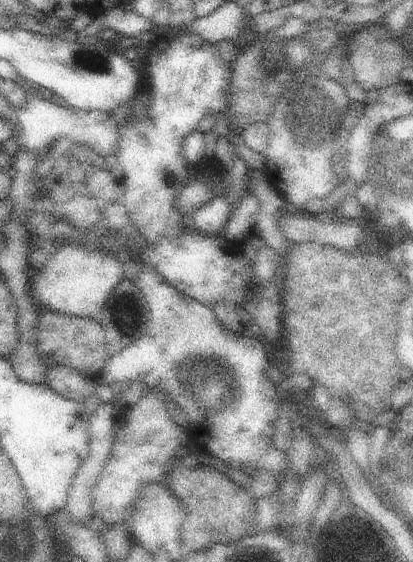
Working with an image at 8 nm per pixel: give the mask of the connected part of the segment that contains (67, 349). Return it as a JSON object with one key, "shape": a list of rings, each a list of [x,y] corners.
{"shape":[[[39,311],[39,327],[37,327],[37,353],[41,361],[49,367],[65,365],[77,369],[93,379],[99,379],[99,373],[109,361],[109,353],[105,347],[105,331],[99,321],[69,317],[57,311]]]}

